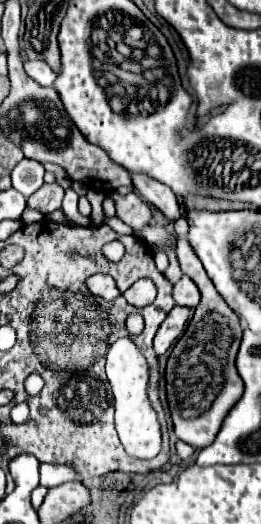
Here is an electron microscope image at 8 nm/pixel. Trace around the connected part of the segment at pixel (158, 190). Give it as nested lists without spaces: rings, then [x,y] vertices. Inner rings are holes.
[[[133,173],[131,179],[133,179],[133,187],[143,195],[143,199],[149,201],[151,205],[155,205],[167,217],[167,221],[177,221],[181,217],[177,197],[167,185],[157,183],[141,173]]]

